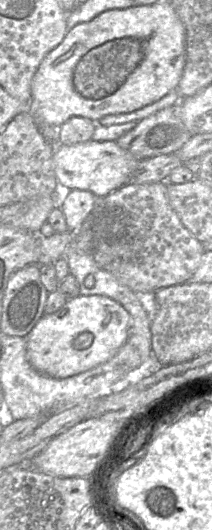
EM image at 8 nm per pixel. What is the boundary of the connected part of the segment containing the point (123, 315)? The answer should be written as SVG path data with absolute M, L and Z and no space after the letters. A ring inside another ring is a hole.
M78 295L55 313L43 314L25 336L30 365L46 376L63 379L90 370L112 358L126 342L130 315L117 301L102 295Z

